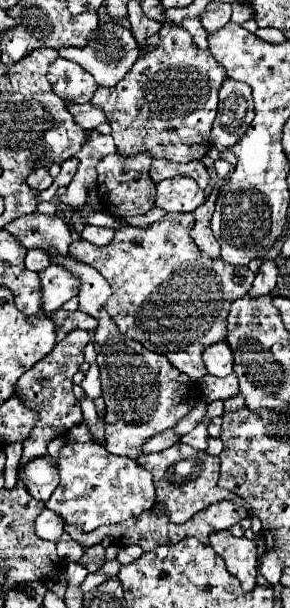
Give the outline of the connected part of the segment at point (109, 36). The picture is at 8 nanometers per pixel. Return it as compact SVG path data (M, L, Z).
M101 19L99 31L95 31L95 35L91 35L91 39L87 41L87 47L59 49L59 57L79 63L87 73L91 73L95 77L95 81L101 87L115 87L131 71L131 65L137 61L139 45L135 43L135 37L121 21L115 23L115 19Z

